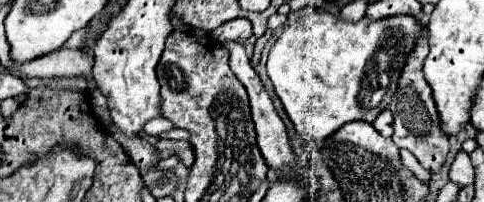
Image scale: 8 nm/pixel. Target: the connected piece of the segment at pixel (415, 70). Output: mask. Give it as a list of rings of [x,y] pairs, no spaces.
[[[423,31],[419,41],[417,41],[417,47],[409,55],[407,65],[401,73],[399,89],[389,103],[389,109],[393,113],[393,127],[395,127],[395,133],[393,133],[391,139],[397,147],[409,149],[429,173],[437,173],[443,167],[451,145],[449,145],[449,137],[441,129],[441,119],[439,119],[439,111],[437,111],[437,105],[435,105],[435,99],[433,99],[433,91],[427,85],[427,79],[425,79],[425,73],[423,73],[423,63],[425,63],[427,53],[429,53],[427,33]]]

